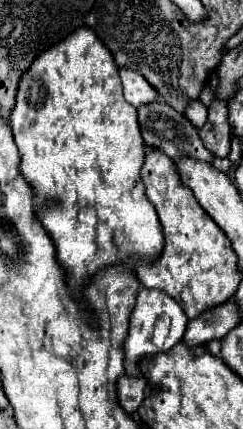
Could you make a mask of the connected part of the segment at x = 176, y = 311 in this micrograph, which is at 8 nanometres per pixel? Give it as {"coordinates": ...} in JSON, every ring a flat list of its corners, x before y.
{"coordinates":[[143,287,137,295,137,305,131,313,129,335,125,341,125,375,141,377,141,361,175,347,181,341,185,327,187,327,187,317,183,309,177,303,173,303,173,299,167,293,161,293,159,289]]}

